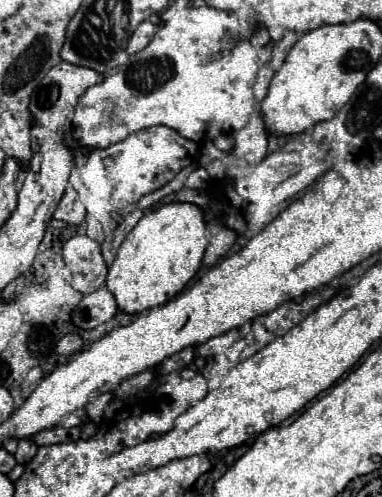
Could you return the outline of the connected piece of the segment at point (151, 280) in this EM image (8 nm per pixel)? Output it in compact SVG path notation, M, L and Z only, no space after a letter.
M173 202L173 204L163 204L153 212L147 212L137 222L137 226L129 232L129 236L123 240L123 244L117 252L117 258L109 266L107 288L115 296L119 310L137 314L137 312L145 312L149 308L155 308L155 306L169 302L195 276L195 272L201 264L201 258L205 254L205 248L207 248L205 218L203 218L203 210L199 206L189 204L189 202Z

